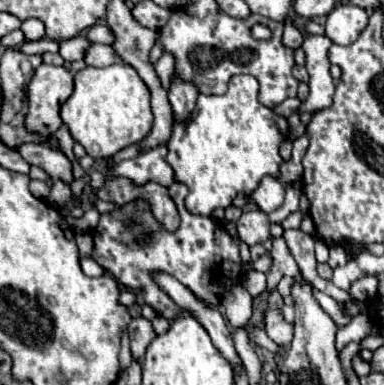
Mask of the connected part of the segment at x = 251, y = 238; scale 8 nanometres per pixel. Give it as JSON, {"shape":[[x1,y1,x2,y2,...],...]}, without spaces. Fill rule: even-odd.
{"shape":[[255,209,255,211,247,211,241,215,241,219,237,221,237,231,241,241,245,241,249,247,257,245,257,243,265,243,271,233,269,233,271,221,267,217,267,213]]}

